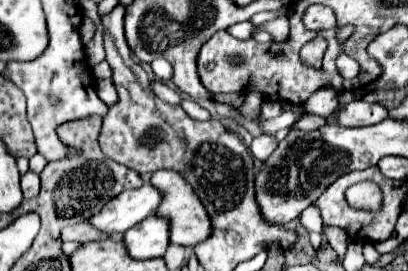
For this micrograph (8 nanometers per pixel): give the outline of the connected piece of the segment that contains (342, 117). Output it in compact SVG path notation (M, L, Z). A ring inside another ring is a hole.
M354 100L338 114L338 124L350 126L350 128L372 126L382 120L384 120L384 106L378 102L366 102L366 100Z

